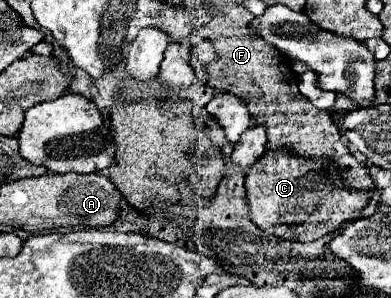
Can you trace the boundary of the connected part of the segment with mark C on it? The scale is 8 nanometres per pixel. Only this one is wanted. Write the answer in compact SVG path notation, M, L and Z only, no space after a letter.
M268 149L248 171L246 191L250 197L250 217L276 237L294 241L316 241L336 231L344 221L362 211L372 197L372 189L354 189L344 181L346 171L328 159L308 159L288 149Z

